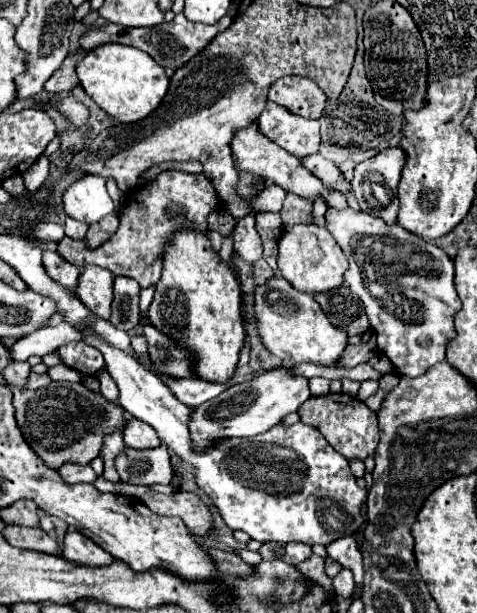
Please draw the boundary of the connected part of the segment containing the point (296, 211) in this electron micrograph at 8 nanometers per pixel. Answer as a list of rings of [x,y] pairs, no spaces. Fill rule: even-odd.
[[[288,194],[280,214],[282,214],[284,226],[290,228],[294,224],[308,224],[308,222],[312,222],[310,212],[312,212],[312,202],[304,202],[304,198],[296,198],[294,194]]]

